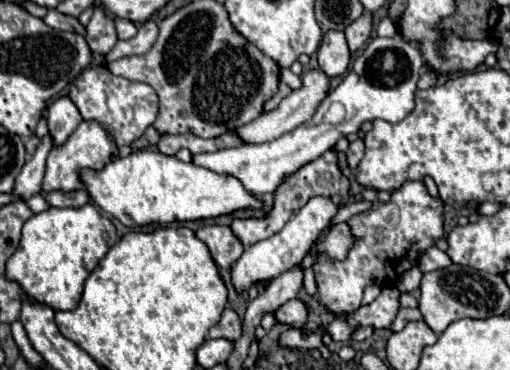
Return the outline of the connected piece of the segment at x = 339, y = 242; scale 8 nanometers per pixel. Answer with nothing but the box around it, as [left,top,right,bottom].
[310,222,356,260]

